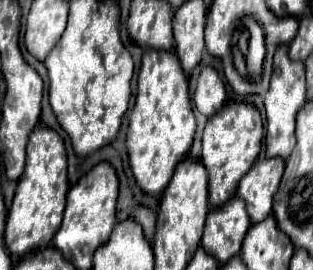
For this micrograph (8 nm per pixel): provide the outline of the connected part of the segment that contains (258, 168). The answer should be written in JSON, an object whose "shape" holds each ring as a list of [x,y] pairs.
{"shape":[[[264,158],[258,160],[240,180],[238,196],[246,202],[246,210],[254,224],[262,222],[272,214],[272,196],[278,190],[282,174],[284,174],[282,158]]]}

